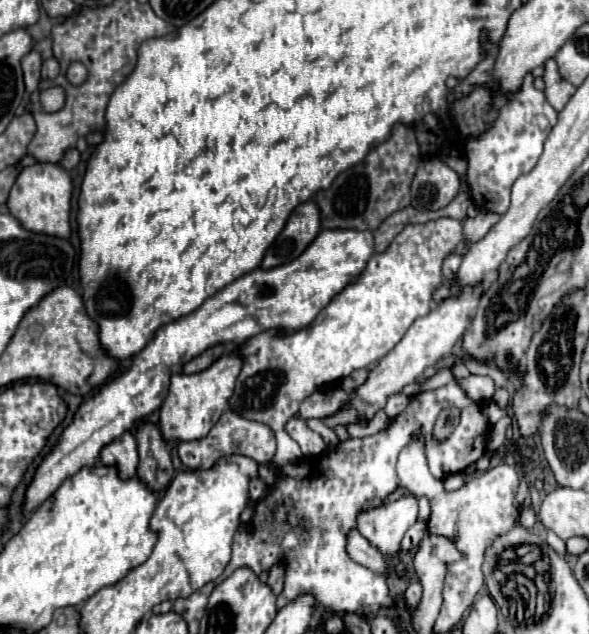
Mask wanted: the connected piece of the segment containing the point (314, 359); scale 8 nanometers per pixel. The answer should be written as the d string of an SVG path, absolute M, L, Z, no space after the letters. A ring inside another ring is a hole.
M438 218L430 220L426 224L408 224L386 248L384 252L378 252L368 262L362 276L356 280L356 284L346 286L330 304L324 308L318 318L302 330L296 330L292 334L284 334L280 330L264 330L262 334L250 338L242 346L244 356L244 368L236 382L236 392L230 400L230 408L238 412L244 418L258 420L268 424L276 432L278 450L272 458L274 468L282 468L286 464L296 464L304 458L300 446L284 432L284 424L298 412L300 402L310 396L318 386L340 380L344 376L350 376L358 368L368 368L370 364L376 364L384 354L388 354L404 336L408 326L418 318L430 312L432 296L436 288L442 286L442 262L456 252L458 244L462 242L462 222L454 218Z

